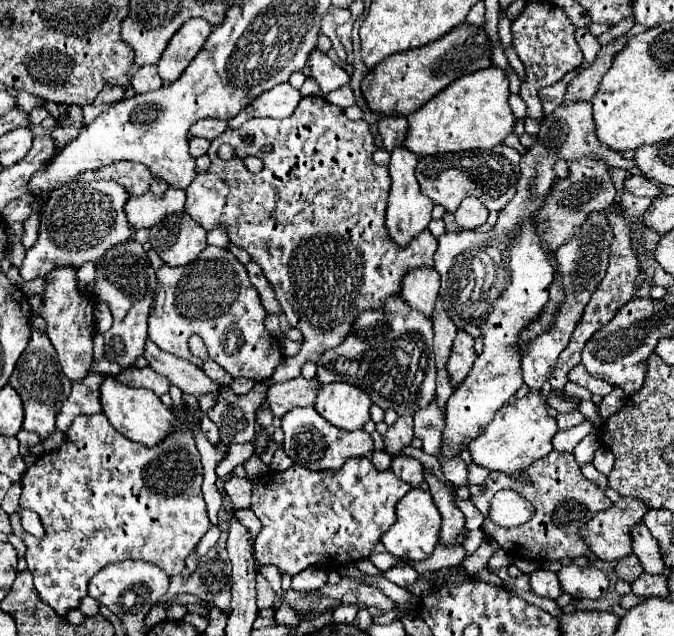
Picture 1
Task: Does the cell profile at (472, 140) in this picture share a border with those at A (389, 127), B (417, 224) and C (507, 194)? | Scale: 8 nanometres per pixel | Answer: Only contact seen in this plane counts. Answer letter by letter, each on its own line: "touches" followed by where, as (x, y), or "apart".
A: touches (406, 131)
B: touches (410, 150)
C: touches (461, 150)

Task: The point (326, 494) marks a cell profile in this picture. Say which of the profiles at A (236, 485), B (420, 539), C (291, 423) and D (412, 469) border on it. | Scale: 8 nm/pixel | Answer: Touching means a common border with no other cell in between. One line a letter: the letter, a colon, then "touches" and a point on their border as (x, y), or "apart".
A: touches (251, 493)
B: touches (395, 515)
C: touches (328, 469)
D: touches (400, 478)

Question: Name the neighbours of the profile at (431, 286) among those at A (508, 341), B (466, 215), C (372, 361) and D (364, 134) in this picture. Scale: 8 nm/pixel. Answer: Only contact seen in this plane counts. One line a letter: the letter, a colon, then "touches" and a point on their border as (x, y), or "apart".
A: touches (439, 280)
B: apart
C: touches (413, 309)
D: touches (409, 272)

